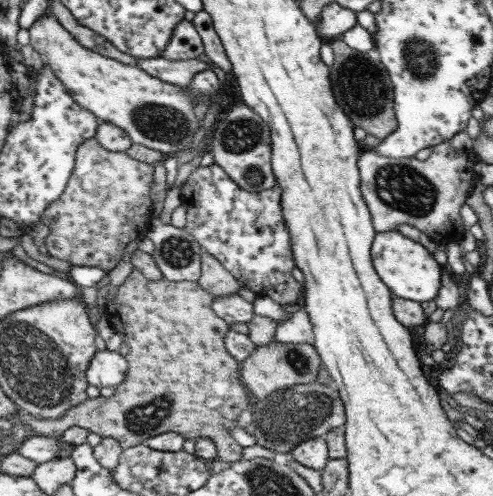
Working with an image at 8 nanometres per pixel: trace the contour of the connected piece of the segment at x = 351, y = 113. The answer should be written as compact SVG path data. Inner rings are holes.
M333 39L327 42L333 51L333 65L330 66L329 80L331 92L343 114L367 134L384 139L396 128L396 119L393 112L393 93L389 75L378 60L377 50L370 52L357 52L349 48L342 40Z

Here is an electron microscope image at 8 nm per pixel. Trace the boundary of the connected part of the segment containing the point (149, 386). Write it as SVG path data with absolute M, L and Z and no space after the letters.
M134 268L130 275L115 291L113 300L105 308L113 316L117 315L123 326L117 328L128 345L126 354L129 361L128 378L124 380L109 398L98 396L70 408L63 416L56 419L38 419L29 412L19 408L20 420L28 422L33 435L61 438L71 427L82 426L91 433L102 437L113 437L121 446L131 448L145 444L146 440L165 434L179 432L189 439L210 438L218 446L218 459L233 464L245 458L241 444L233 440L230 428L235 428L235 420L249 410L254 403L251 392L244 385L241 376L241 362L226 347L228 321L217 316L212 304L217 296L203 288L199 281L173 282L163 277L149 280L139 269Z

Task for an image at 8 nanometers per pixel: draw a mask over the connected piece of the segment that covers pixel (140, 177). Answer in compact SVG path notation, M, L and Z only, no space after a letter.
M97 137L86 140L81 144L76 154L76 168L64 194L57 202L49 206L43 214L42 223L50 233L45 238L45 245L51 257L67 261L72 266L95 266L106 270L113 270L127 248L129 242L135 238L142 239L148 231L151 217L151 186L155 182L155 165L129 156L127 151L113 152L107 150L97 140Z

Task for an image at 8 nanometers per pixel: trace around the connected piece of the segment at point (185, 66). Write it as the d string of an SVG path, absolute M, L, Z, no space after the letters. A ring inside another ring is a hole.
M160 57L138 60L138 67L145 69L145 72L149 72L165 82L182 86L189 85L198 72L210 69L209 65L201 62L198 58L189 61L171 61Z

